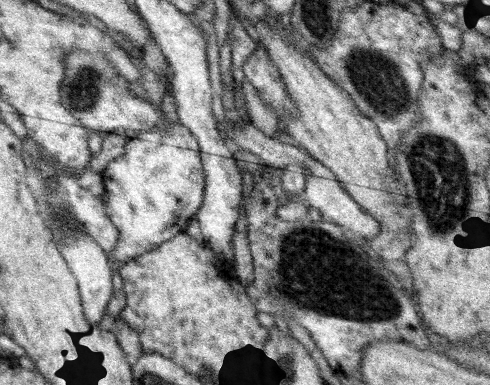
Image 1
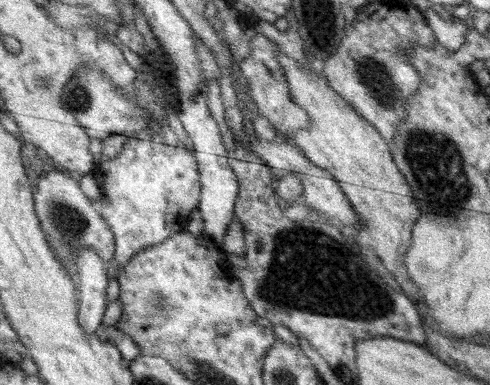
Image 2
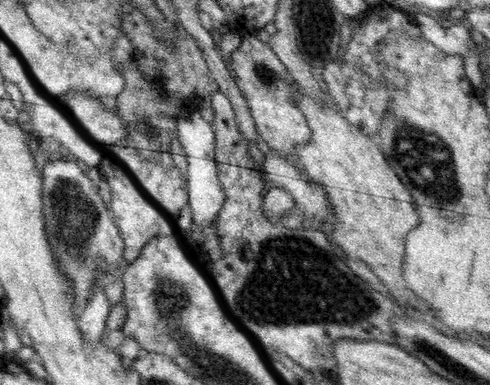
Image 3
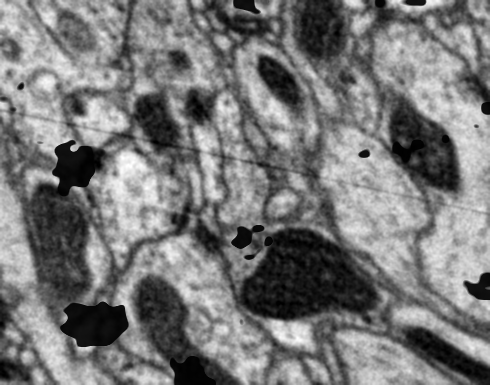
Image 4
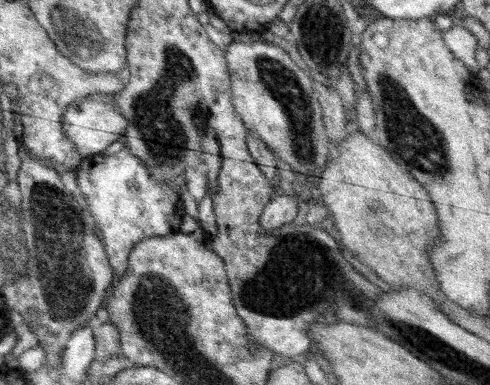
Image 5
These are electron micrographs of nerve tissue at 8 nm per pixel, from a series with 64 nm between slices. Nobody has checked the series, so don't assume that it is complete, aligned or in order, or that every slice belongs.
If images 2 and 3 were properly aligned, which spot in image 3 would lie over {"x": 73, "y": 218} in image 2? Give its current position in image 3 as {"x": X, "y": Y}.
{"x": 84, "y": 210}

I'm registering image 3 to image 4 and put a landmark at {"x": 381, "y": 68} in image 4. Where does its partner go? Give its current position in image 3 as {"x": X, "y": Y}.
{"x": 376, "y": 71}

